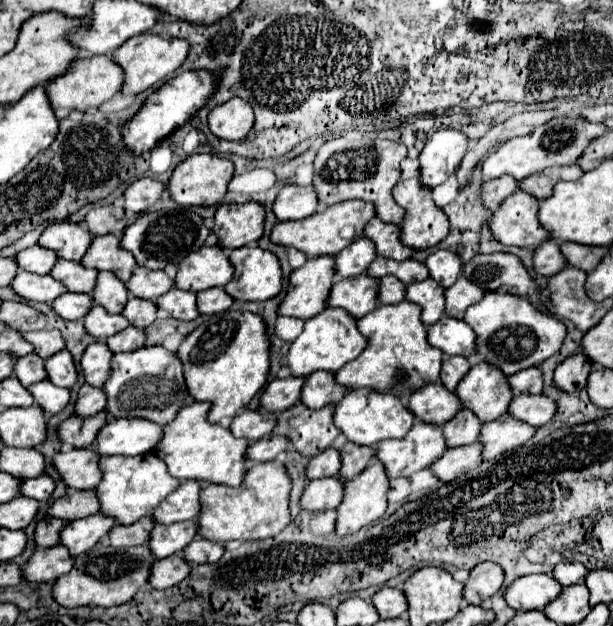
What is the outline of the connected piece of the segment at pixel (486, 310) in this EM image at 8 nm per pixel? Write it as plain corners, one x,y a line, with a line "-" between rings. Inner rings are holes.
486,292
480,302
472,304
464,314
464,322
476,332
476,354
490,366
498,368
504,376
540,366
560,350
566,336
566,326
558,318
538,312
528,300
518,300
518,296
498,292

